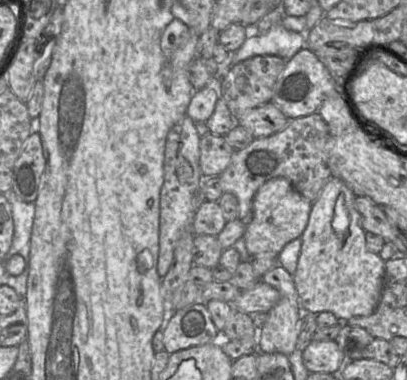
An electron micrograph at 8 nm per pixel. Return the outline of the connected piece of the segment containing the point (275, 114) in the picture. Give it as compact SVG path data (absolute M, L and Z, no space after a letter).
M268 102L248 111L235 124L240 124L254 138L264 138L283 130L289 121L273 102Z

